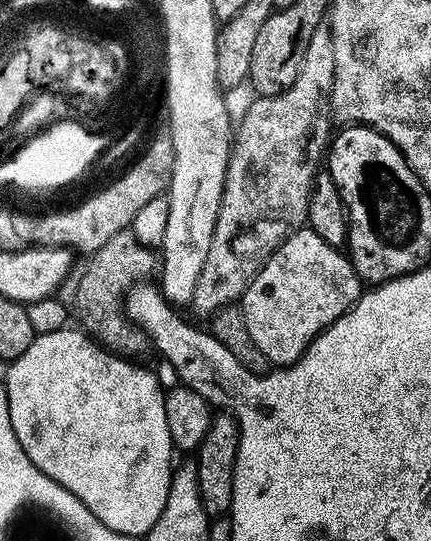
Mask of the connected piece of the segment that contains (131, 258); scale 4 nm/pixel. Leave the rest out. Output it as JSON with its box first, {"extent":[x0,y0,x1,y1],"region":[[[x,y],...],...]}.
{"extent":[73,232,157,356],"region":[[[129,232],[105,240],[101,248],[90,255],[87,267],[75,286],[73,314],[79,317],[78,325],[105,350],[120,356],[139,354],[148,349],[149,339],[125,313],[125,295],[136,282],[142,282],[156,273],[157,258],[148,247],[142,246]]]}

